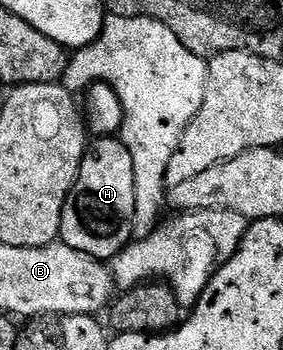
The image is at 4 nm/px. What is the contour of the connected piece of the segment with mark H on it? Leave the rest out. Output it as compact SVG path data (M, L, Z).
M119 137L97 138L84 153L74 188L62 208L59 241L97 260L110 260L133 241L134 160Z

